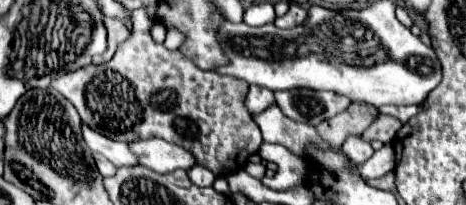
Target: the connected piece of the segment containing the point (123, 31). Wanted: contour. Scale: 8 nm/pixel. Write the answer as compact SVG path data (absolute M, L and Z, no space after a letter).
M107 17L107 19L105 19L105 27L107 27L107 33L109 33L109 49L107 49L107 53L95 57L93 63L105 63L105 61L109 61L109 59L113 57L115 49L119 47L119 43L123 43L125 37L129 37L127 25L125 25L123 21L119 21L119 19Z

